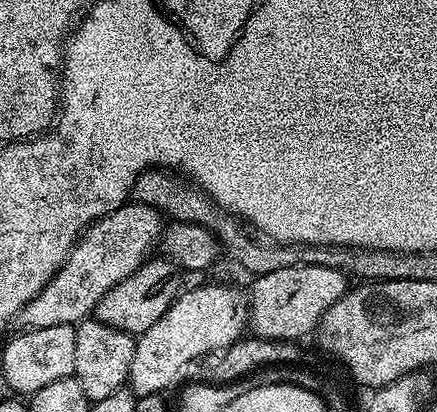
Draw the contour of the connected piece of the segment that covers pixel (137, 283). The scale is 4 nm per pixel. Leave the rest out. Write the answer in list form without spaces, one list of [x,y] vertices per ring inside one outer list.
[[[148,258],[137,271],[129,274],[129,278],[125,278],[125,282],[117,282],[117,286],[113,286],[113,290],[109,290],[109,294],[105,294],[101,302],[97,302],[94,319],[136,338],[149,330],[149,326],[153,326],[153,322],[157,322],[157,318],[161,318],[161,314],[169,310],[169,306],[181,291],[181,272],[175,261],[170,258],[155,259]]]

